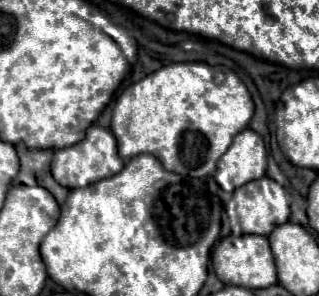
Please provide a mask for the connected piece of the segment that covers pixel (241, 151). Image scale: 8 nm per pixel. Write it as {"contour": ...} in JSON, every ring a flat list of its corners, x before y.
{"contour":[[251,128,239,132,233,138,229,150,217,162,215,180,225,192,233,192,235,188,263,178,267,168,267,150,263,138]]}

